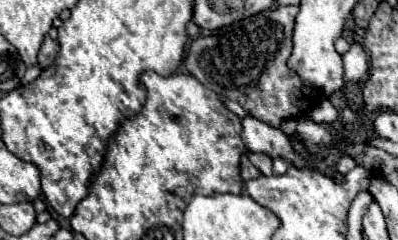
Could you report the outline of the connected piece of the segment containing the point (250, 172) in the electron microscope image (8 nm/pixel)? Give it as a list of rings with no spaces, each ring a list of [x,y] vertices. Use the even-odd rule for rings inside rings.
[[[243,155],[243,157],[241,157],[241,177],[243,177],[243,181],[255,179],[255,177],[259,177],[259,175],[261,175],[261,171],[251,165],[251,161],[247,159],[247,155]]]

